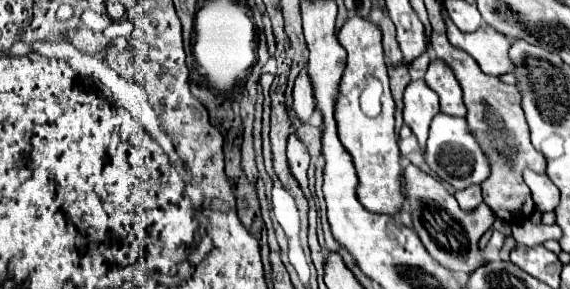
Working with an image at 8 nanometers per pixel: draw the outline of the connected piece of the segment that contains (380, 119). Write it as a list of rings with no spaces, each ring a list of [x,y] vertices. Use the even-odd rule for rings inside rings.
[[[352,17],[340,29],[338,41],[348,53],[348,63],[340,81],[336,121],[338,121],[340,141],[346,145],[348,153],[352,155],[358,173],[358,199],[372,213],[394,215],[402,207],[404,195],[402,195],[402,171],[398,165],[400,149],[394,133],[394,99],[388,87],[388,69],[384,63],[382,31],[376,23],[372,23],[372,19]],[[372,75],[376,75],[382,84]],[[382,85],[384,85],[384,97],[382,97],[382,113],[380,113]]]

